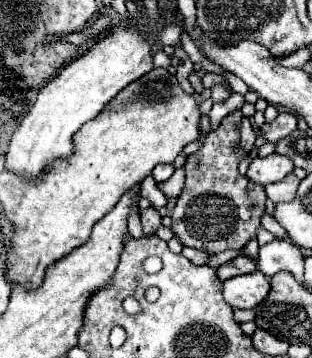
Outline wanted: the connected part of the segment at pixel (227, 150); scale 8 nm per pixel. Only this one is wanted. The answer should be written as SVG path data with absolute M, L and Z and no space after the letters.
M236 110L228 114L220 128L210 132L204 146L186 158L186 182L182 194L176 200L172 212L172 230L184 246L204 250L208 254L218 254L224 250L240 250L252 238L256 238L260 220L266 214L266 192L262 184L254 184L248 194L248 178L238 172L238 164L250 158L246 150L240 148L240 122L242 112Z

